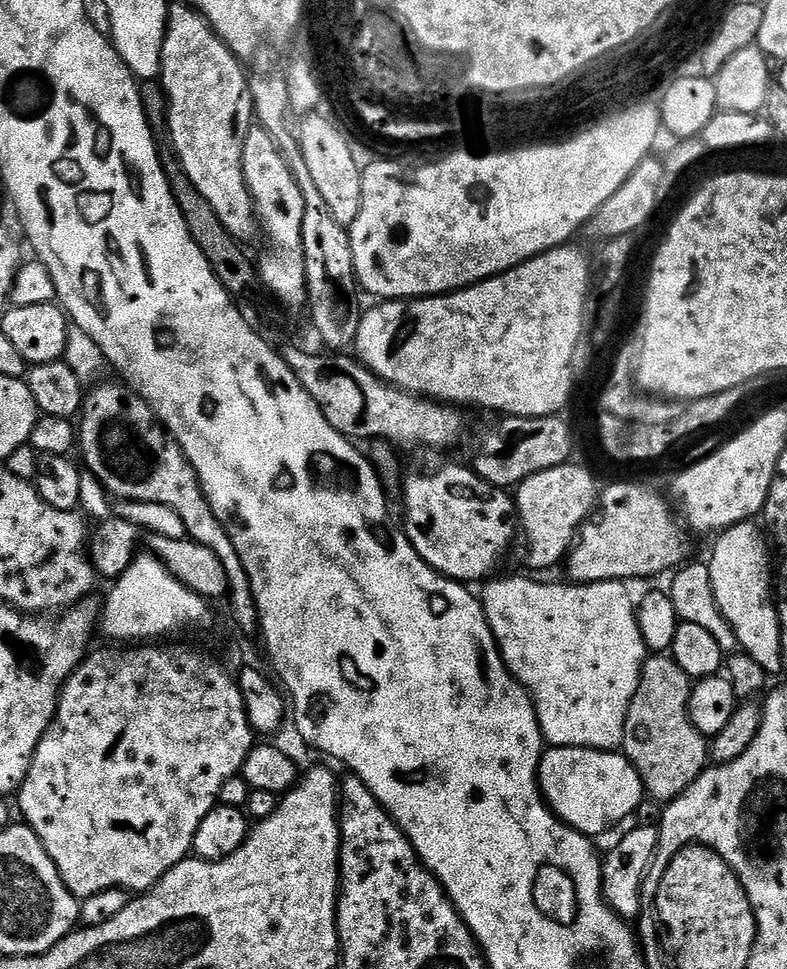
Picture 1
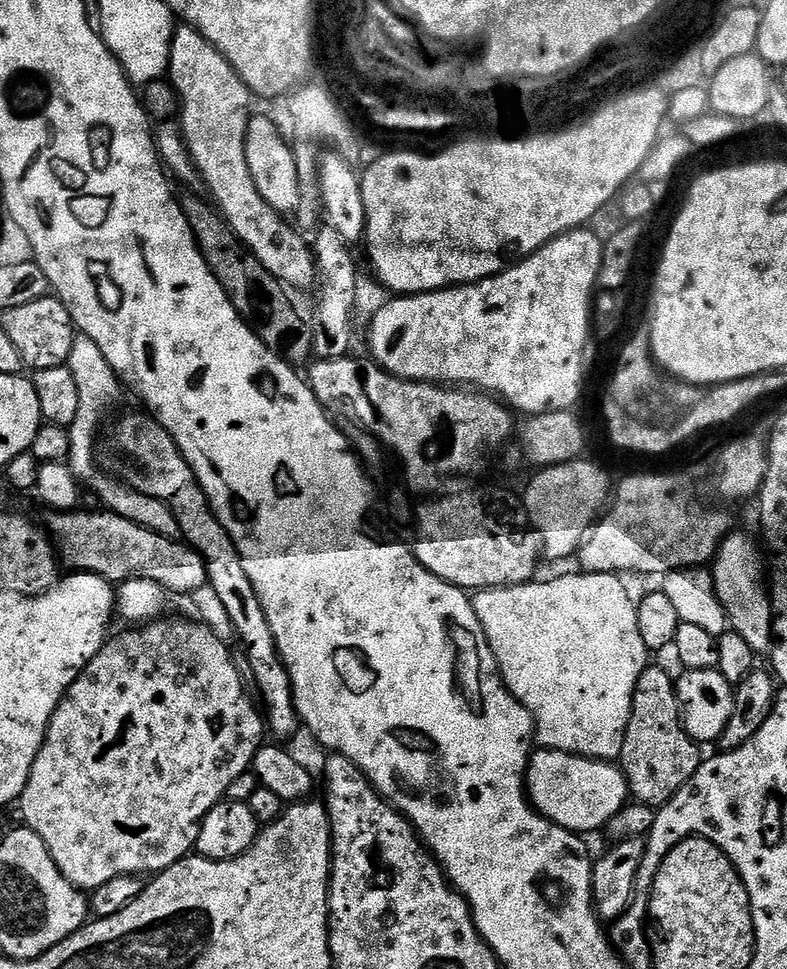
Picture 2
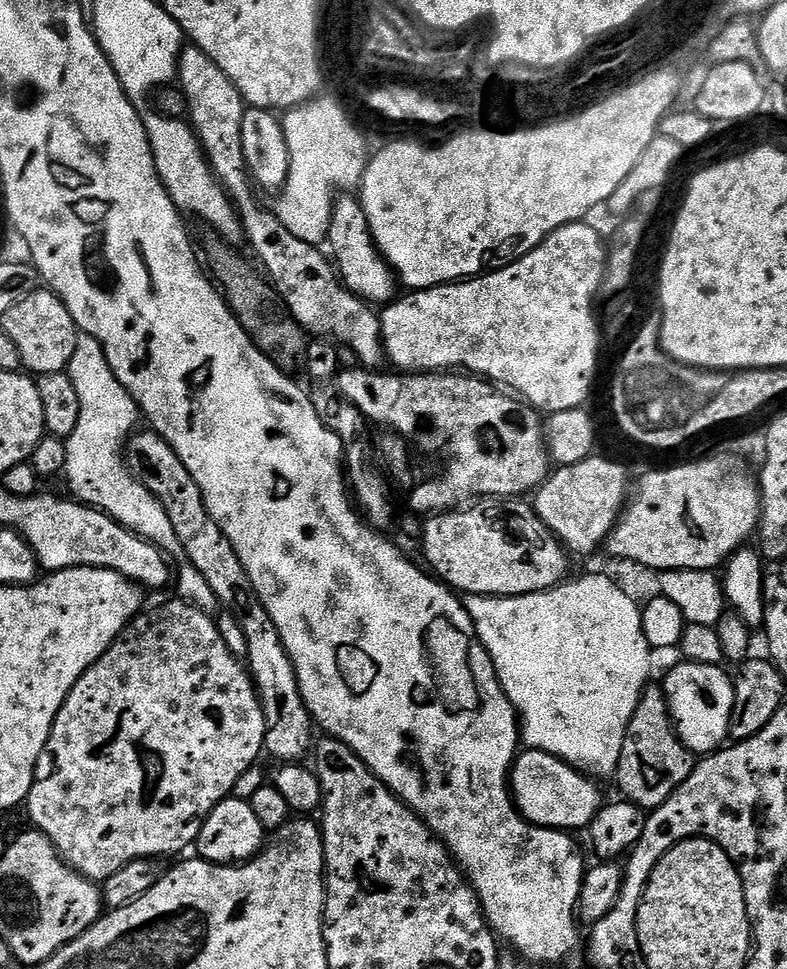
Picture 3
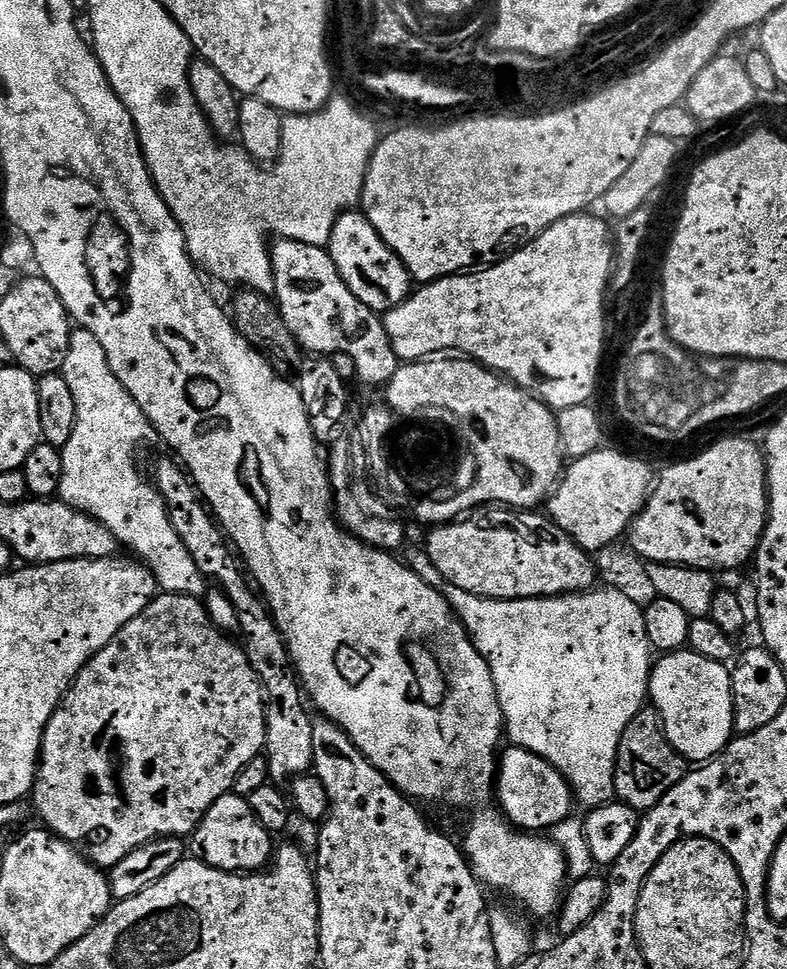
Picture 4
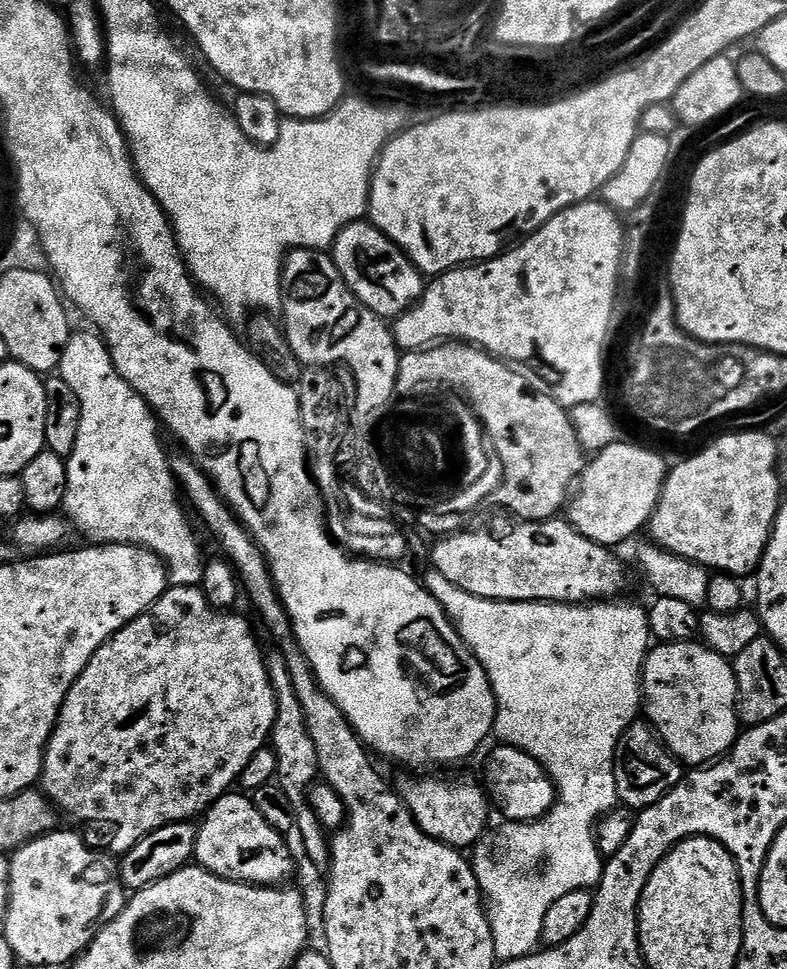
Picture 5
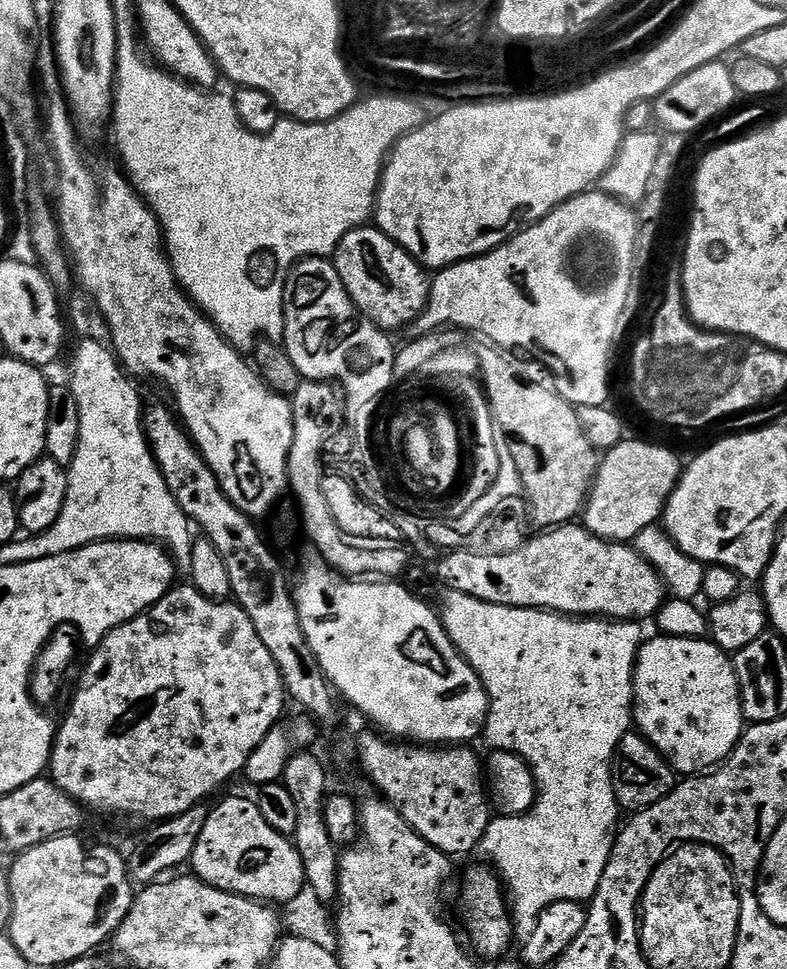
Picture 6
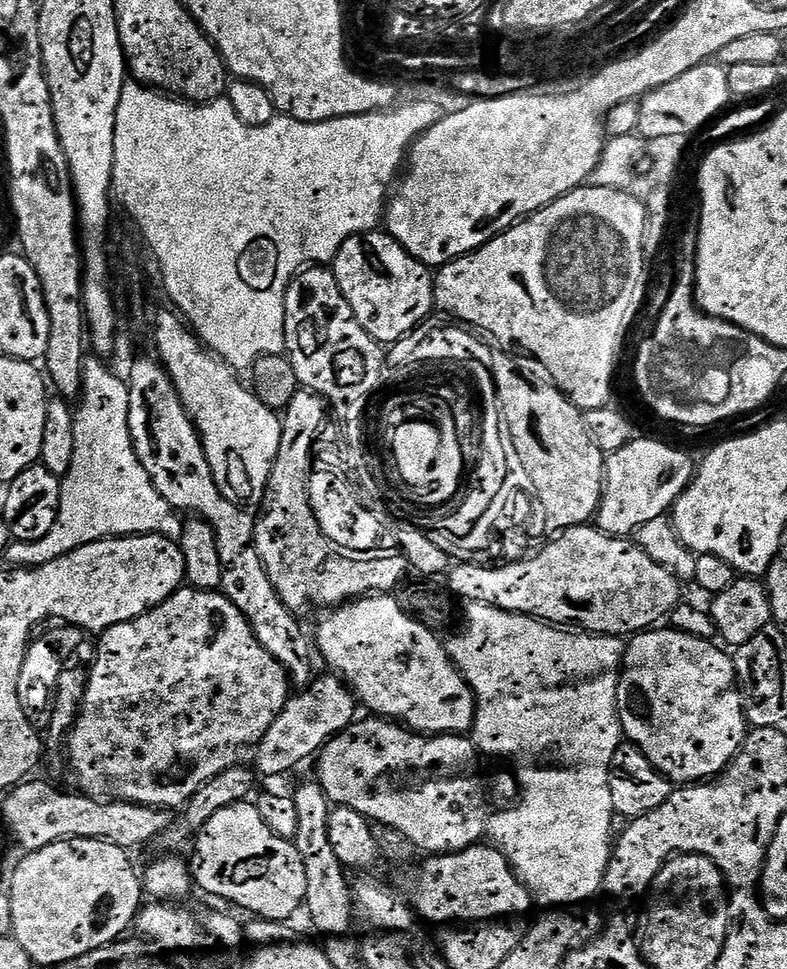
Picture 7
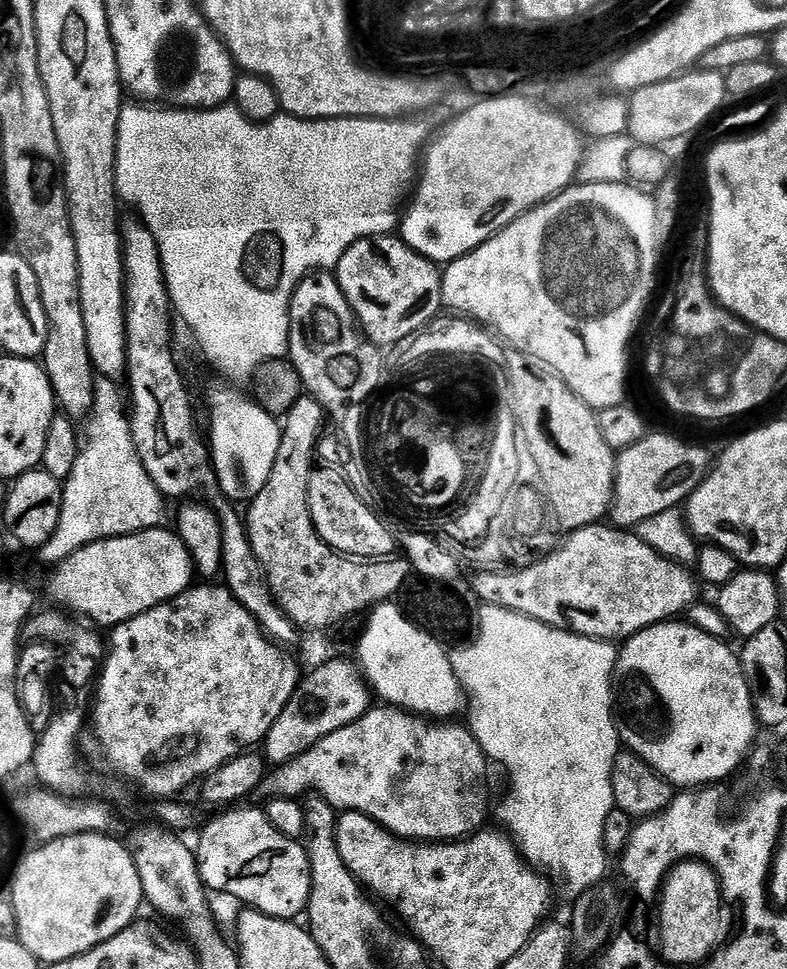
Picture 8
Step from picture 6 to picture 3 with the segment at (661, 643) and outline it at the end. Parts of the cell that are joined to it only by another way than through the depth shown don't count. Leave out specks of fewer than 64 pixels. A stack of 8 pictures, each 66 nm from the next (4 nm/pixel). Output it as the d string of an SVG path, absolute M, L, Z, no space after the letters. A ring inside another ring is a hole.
M679 662L668 672L662 687L668 699L668 714L676 728L676 737L693 754L711 754L729 739L730 714L734 710L734 680L719 664Z

